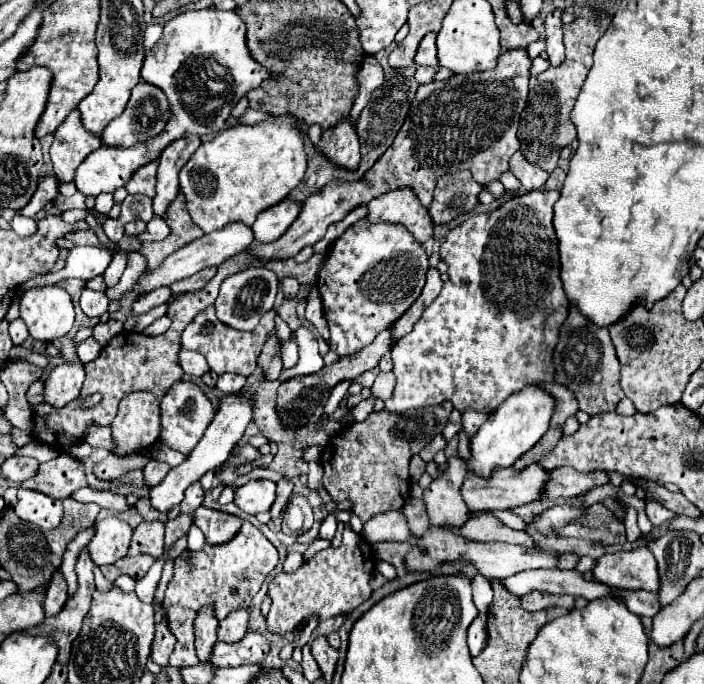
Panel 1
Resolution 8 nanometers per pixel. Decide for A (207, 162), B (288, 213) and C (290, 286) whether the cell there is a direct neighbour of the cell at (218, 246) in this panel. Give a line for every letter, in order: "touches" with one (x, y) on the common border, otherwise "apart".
A: touches (227, 224)
B: touches (253, 233)
C: apart

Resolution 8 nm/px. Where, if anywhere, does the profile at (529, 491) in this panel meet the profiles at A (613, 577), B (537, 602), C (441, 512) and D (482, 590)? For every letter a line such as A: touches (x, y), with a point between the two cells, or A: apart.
A: apart
B: apart
C: touches (460, 493)
D: apart

